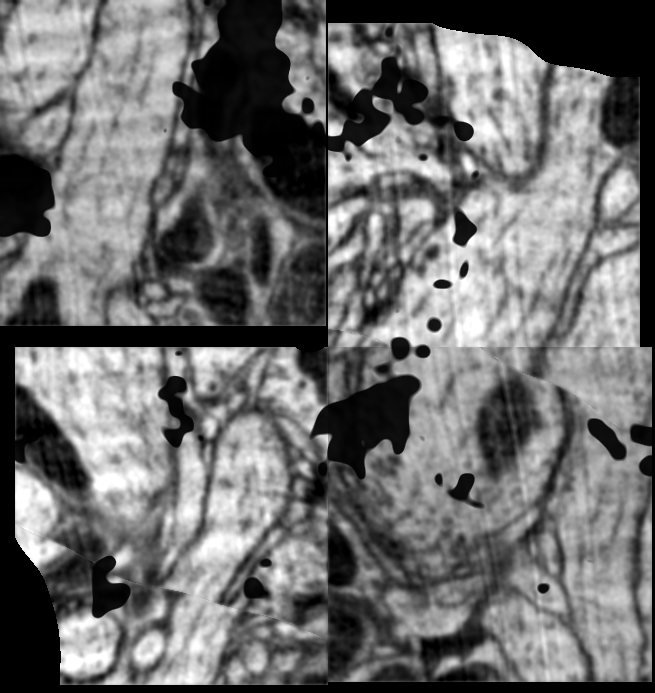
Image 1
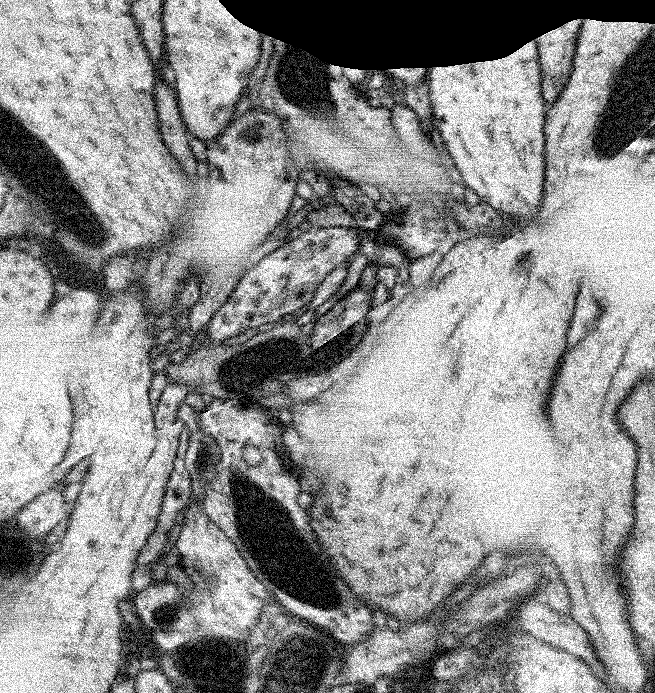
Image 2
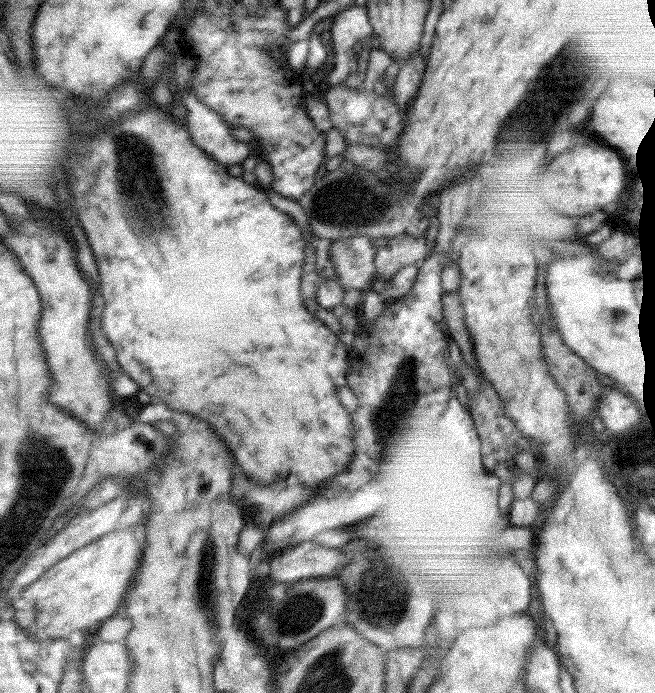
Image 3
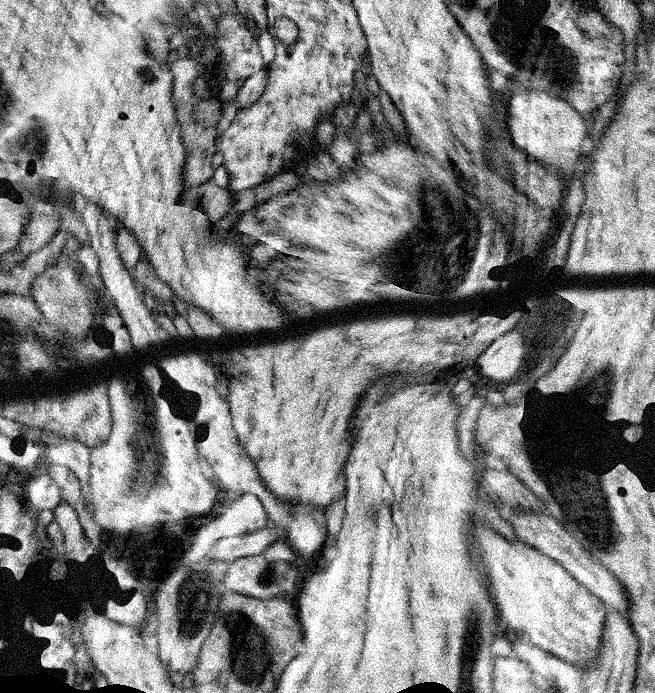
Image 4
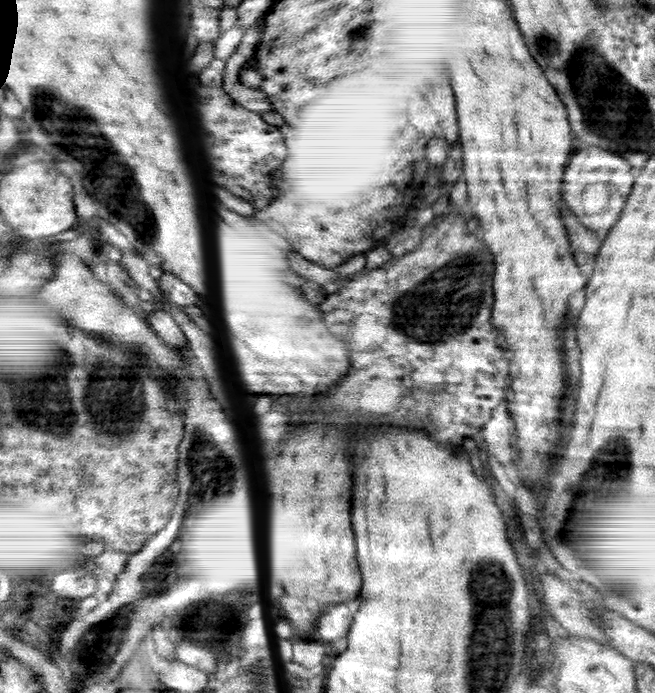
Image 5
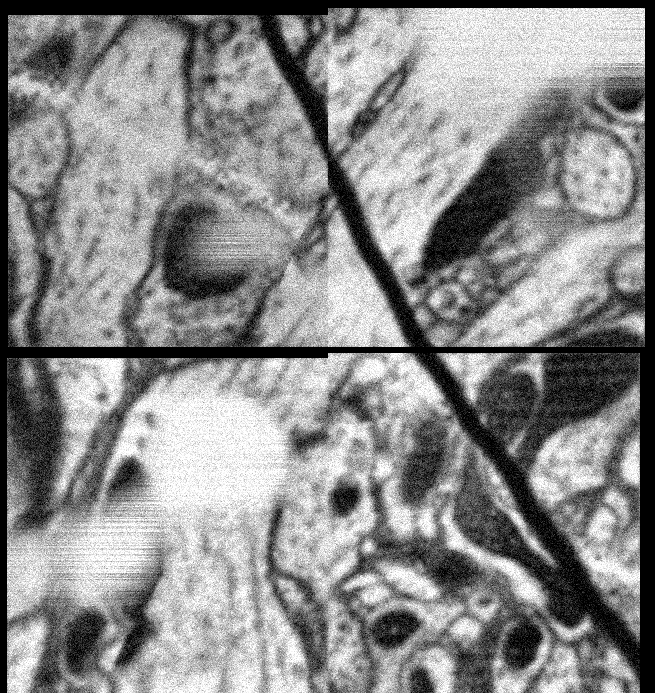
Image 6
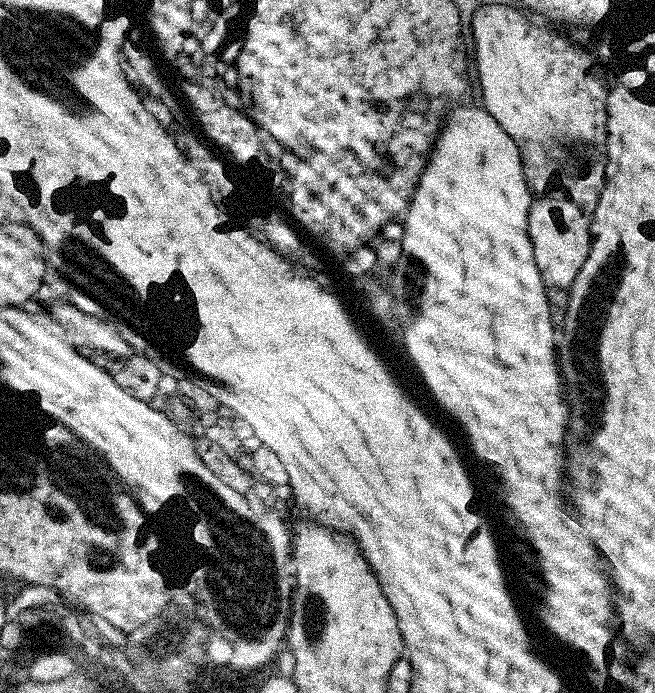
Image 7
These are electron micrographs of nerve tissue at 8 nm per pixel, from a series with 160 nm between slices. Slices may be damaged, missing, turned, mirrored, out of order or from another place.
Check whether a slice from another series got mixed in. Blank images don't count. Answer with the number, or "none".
none

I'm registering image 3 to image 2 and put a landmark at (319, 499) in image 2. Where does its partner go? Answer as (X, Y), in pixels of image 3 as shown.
(336, 353)

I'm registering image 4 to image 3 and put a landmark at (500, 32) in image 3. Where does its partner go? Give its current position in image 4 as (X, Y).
(28, 9)

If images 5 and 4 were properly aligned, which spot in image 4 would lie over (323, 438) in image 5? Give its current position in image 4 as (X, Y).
(311, 367)

